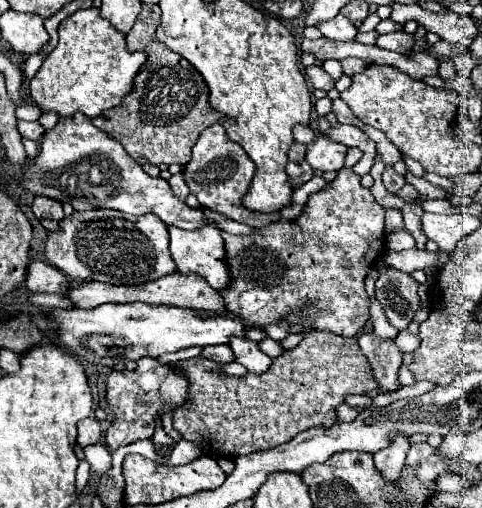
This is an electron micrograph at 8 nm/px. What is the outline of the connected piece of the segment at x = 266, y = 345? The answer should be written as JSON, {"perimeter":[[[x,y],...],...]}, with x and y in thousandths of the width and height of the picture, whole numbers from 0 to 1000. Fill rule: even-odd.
{"perimeter":[[[552,663],[539,673],[533,673],[537,685],[562,705],[571,705],[587,697],[589,687],[581,681],[581,677],[562,667],[560,663]]]}

